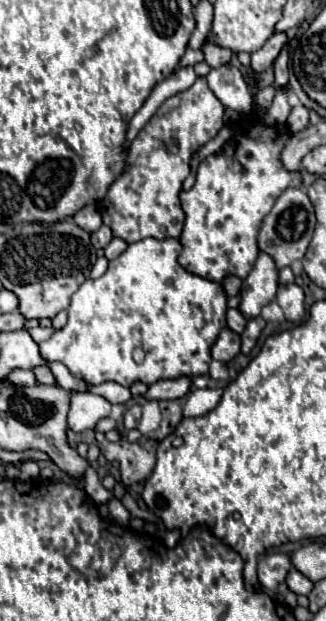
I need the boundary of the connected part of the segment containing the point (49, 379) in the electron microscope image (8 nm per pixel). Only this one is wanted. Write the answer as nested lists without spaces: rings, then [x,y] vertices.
[[[46,365],[44,367],[34,367],[32,371],[36,375],[36,383],[38,385],[58,385],[56,379],[54,379],[54,375],[52,375],[52,371]]]

